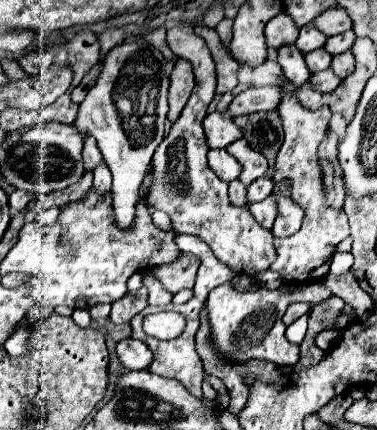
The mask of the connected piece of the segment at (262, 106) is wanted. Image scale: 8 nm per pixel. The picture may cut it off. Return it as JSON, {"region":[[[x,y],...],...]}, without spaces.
{"region":[[[263,86],[263,88],[249,88],[241,92],[225,112],[227,116],[239,116],[239,114],[253,114],[253,112],[269,112],[277,110],[281,100],[281,86]]]}

